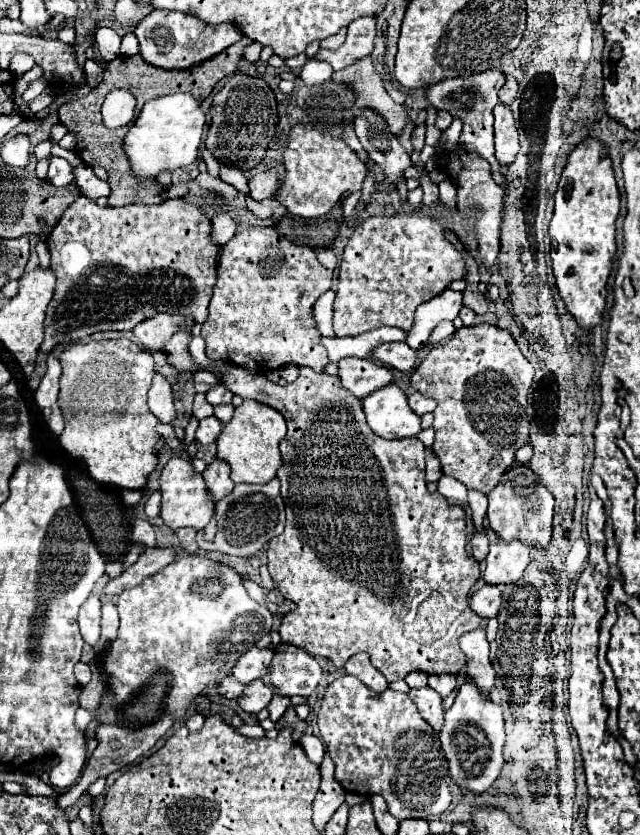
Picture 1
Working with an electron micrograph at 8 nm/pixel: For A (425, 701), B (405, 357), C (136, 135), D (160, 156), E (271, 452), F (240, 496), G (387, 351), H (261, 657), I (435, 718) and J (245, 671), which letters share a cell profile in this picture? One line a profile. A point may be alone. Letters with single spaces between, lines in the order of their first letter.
A I
B G
C D
E
F
H J

